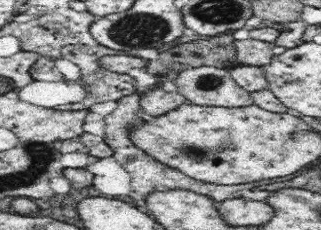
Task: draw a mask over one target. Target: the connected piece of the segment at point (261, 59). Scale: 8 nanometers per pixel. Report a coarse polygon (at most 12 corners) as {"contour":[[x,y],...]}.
{"contour":[[257,39],[233,41],[238,65],[265,66],[286,47]]}

